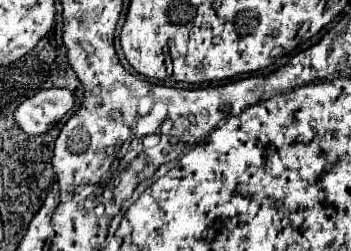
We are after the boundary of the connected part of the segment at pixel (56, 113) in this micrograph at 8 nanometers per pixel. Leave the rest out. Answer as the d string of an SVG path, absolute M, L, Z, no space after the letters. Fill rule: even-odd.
M70 89L40 91L16 109L16 125L28 135L42 135L72 111L74 105L74 91Z

